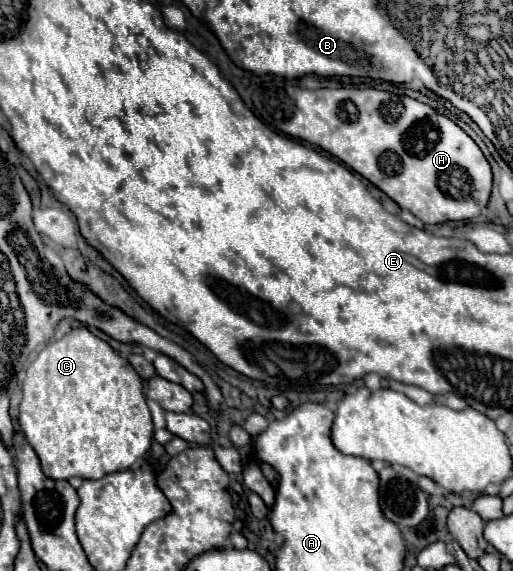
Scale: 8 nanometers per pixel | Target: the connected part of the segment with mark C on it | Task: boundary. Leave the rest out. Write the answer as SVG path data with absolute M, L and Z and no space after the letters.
M74 328L64 338L42 344L26 368L26 378L22 382L22 402L20 402L20 428L36 450L42 470L52 480L68 480L72 476L80 478L102 478L104 474L116 470L128 470L138 458L142 458L154 436L152 416L142 392L142 380L124 360L118 356L108 342L94 336L88 328Z

